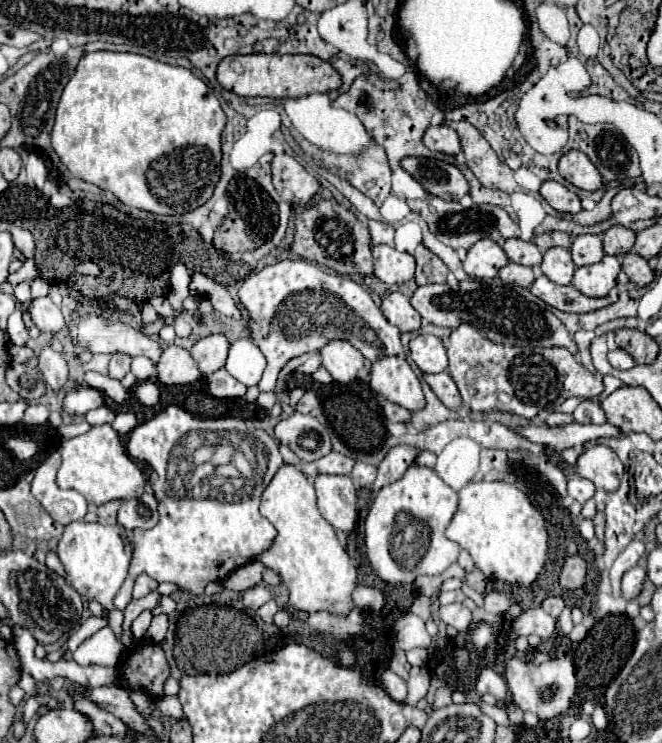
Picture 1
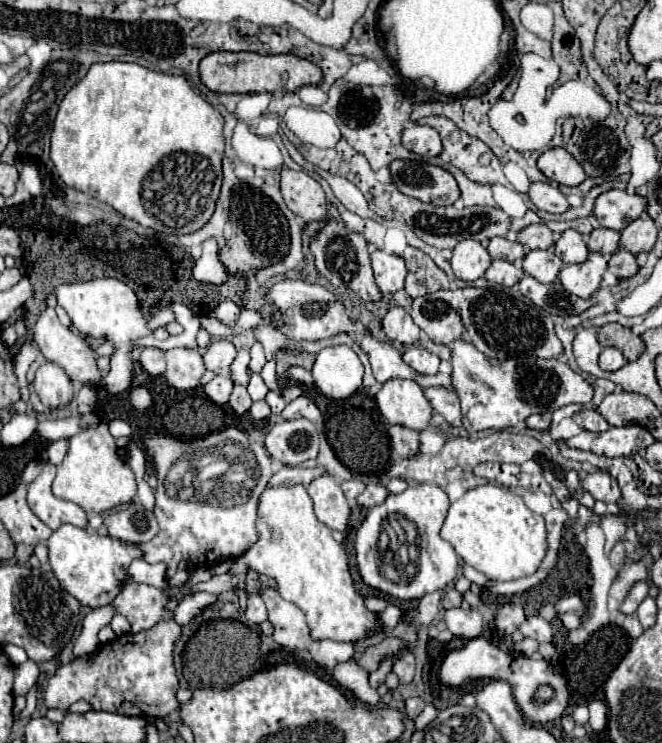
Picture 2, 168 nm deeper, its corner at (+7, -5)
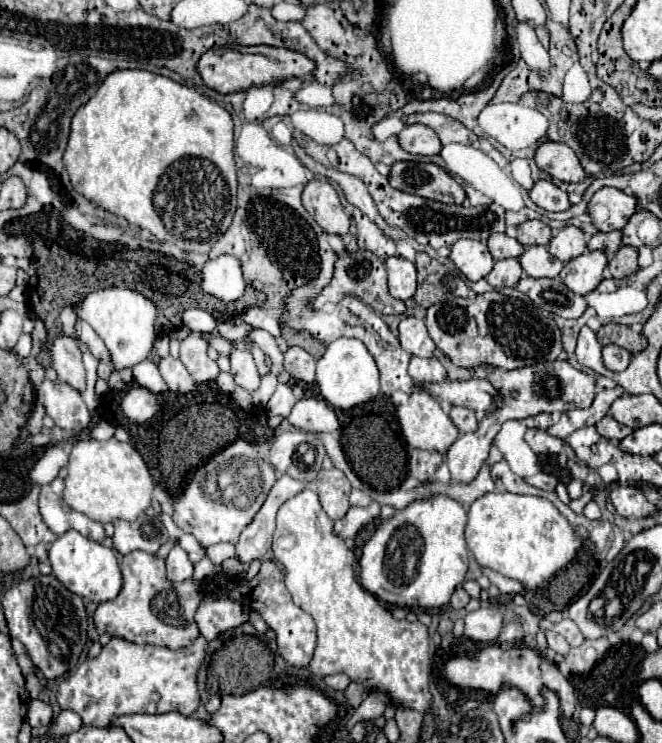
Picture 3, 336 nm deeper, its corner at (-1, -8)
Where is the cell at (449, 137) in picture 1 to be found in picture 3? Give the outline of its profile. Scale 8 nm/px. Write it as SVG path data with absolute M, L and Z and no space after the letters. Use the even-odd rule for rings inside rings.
M422 124L406 126L398 134L398 142L406 152L420 154L420 156L434 156L434 154L440 154L440 150L442 150L442 142L440 142L438 134L434 134L434 130L430 130L428 126L422 126Z

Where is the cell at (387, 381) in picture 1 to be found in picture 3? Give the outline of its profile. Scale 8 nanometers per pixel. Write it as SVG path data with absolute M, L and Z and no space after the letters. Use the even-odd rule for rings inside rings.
M424 390L412 392L408 402L396 408L396 416L410 448L446 454L460 434L448 414L440 408L440 402Z

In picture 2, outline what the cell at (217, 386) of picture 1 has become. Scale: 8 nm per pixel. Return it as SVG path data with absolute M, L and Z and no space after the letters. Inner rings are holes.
M216 375L210 383L206 383L204 387L204 393L218 405L224 405L228 403L228 397L232 393L232 387L234 383L228 379L228 377L222 377L222 375Z

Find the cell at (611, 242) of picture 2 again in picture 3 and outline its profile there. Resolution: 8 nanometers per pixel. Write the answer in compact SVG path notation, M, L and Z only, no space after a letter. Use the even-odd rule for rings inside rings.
M614 230L614 232L596 232L590 240L588 240L588 250L602 250L608 256L612 256L618 248L622 246L622 232Z

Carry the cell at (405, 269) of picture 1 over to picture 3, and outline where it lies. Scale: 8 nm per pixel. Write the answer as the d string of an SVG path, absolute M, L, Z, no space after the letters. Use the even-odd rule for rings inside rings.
M390 256L384 260L388 270L388 290L394 298L408 300L416 292L416 266L402 256Z

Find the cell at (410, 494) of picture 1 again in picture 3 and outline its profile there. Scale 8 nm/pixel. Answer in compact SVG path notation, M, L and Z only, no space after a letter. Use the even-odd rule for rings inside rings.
M432 494L426 500L414 500L406 508L398 510L390 520L382 520L378 530L362 548L360 558L360 584L376 598L388 604L440 608L450 602L454 588L466 578L468 572L468 548L464 542L466 508L446 494Z

